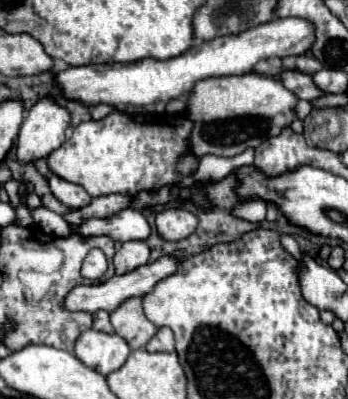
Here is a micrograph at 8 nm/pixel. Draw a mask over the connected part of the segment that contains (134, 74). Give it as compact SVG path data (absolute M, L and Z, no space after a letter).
M297 17L273 19L239 35L225 35L195 43L185 53L165 61L141 59L131 63L69 67L67 71L57 73L57 83L67 99L79 99L85 105L107 103L121 113L165 113L167 101L187 95L199 79L249 73L257 61L269 57L303 55L309 51L313 39L313 25L309 21Z

